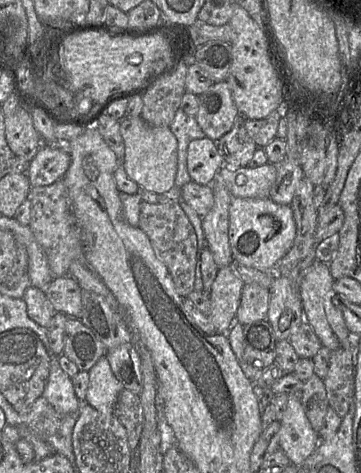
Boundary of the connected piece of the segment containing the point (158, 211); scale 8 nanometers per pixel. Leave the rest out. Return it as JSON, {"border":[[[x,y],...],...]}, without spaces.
{"border":[[[179,201],[141,202],[138,227],[148,236],[157,258],[167,267],[179,295],[187,297],[195,291],[197,236]]]}

